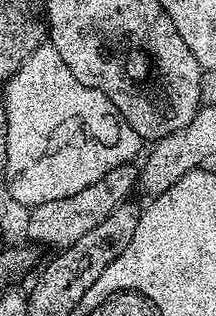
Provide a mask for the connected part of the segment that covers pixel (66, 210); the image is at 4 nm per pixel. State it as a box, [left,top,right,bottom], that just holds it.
[29,162,139,250]

